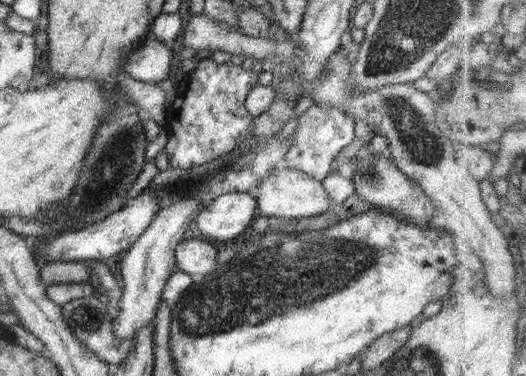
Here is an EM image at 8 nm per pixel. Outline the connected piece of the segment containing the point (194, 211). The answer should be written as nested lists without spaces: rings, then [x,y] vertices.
[[[190,195],[169,207],[159,208],[149,227],[127,250],[121,261],[122,294],[118,303],[118,316],[114,319],[113,334],[119,340],[133,340],[133,336],[155,317],[169,276],[177,269],[176,247],[184,239],[183,233],[192,219],[203,209],[196,195]]]

